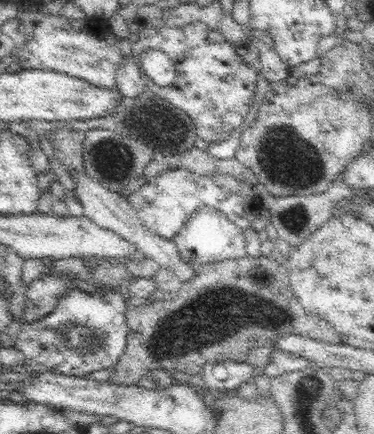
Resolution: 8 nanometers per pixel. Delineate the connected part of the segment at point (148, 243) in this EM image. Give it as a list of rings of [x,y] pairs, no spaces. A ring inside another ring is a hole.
[[[69,170],[69,174],[76,184],[74,191],[83,206],[85,217],[89,218],[95,225],[105,230],[110,230],[121,236],[125,241],[135,245],[136,250],[142,252],[149,259],[153,258],[161,268],[173,271],[182,282],[193,276],[195,264],[190,261],[183,261],[179,257],[178,248],[173,239],[167,240],[143,226],[141,220],[132,210],[127,198],[120,195],[119,192],[105,188],[85,171]]]

